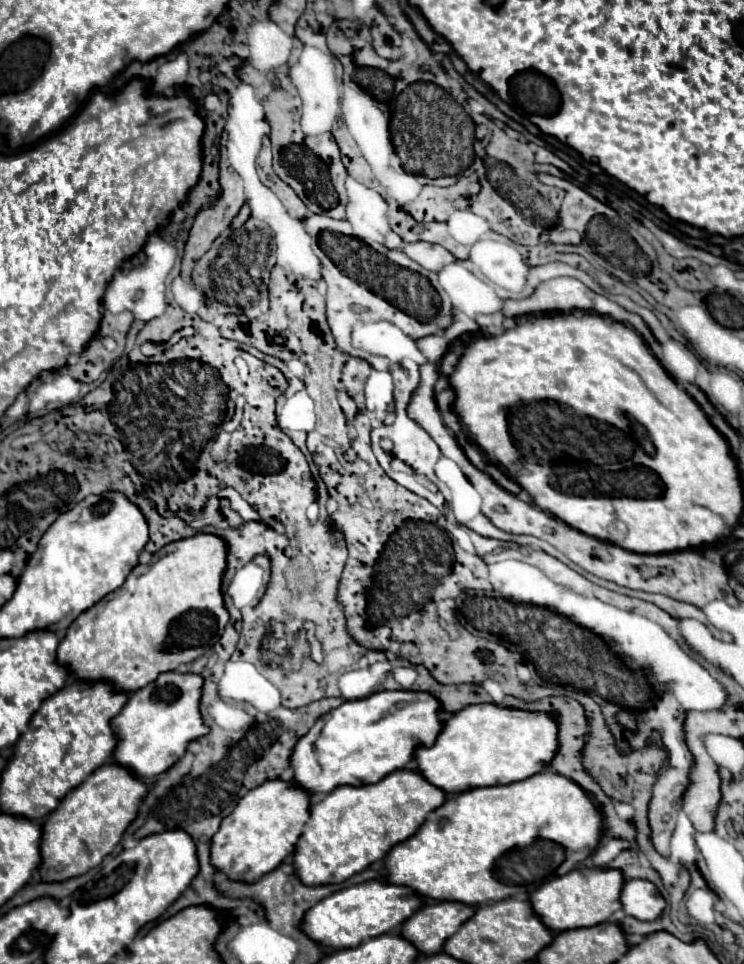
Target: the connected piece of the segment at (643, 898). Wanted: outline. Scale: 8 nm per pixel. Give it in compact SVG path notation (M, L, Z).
M626 880L622 888L622 910L638 920L656 920L668 906L666 898L648 880Z

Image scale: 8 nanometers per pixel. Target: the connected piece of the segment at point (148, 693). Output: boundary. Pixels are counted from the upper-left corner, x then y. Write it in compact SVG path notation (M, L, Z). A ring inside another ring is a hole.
M166 672L160 674L158 680L150 682L150 686L136 690L124 710L112 720L118 736L114 760L126 768L132 768L142 780L152 780L176 764L186 754L192 740L210 732L210 726L204 724L200 712L202 686L204 680L200 674Z

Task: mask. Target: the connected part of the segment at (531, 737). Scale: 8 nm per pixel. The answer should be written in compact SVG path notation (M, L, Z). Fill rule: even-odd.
M478 704L466 706L450 720L446 720L442 734L438 736L432 748L420 748L416 754L420 774L434 786L442 788L444 792L466 792L472 788L482 786L498 786L498 784L512 784L526 780L538 772L544 772L552 758L558 754L560 748L560 720L554 712L530 712L520 708L508 708L498 704Z

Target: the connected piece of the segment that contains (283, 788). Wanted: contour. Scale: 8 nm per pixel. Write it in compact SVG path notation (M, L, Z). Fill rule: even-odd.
M280 778L266 780L264 784L250 790L238 802L234 812L222 820L222 826L220 826L218 834L214 834L214 838L212 838L210 860L214 862L214 866L220 872L230 876L232 880L256 882L262 874L268 874L270 870L278 868L294 852L296 840L302 834L302 826L306 826L308 820L310 820L310 792L306 792L304 788L296 786L290 780L280 780Z

